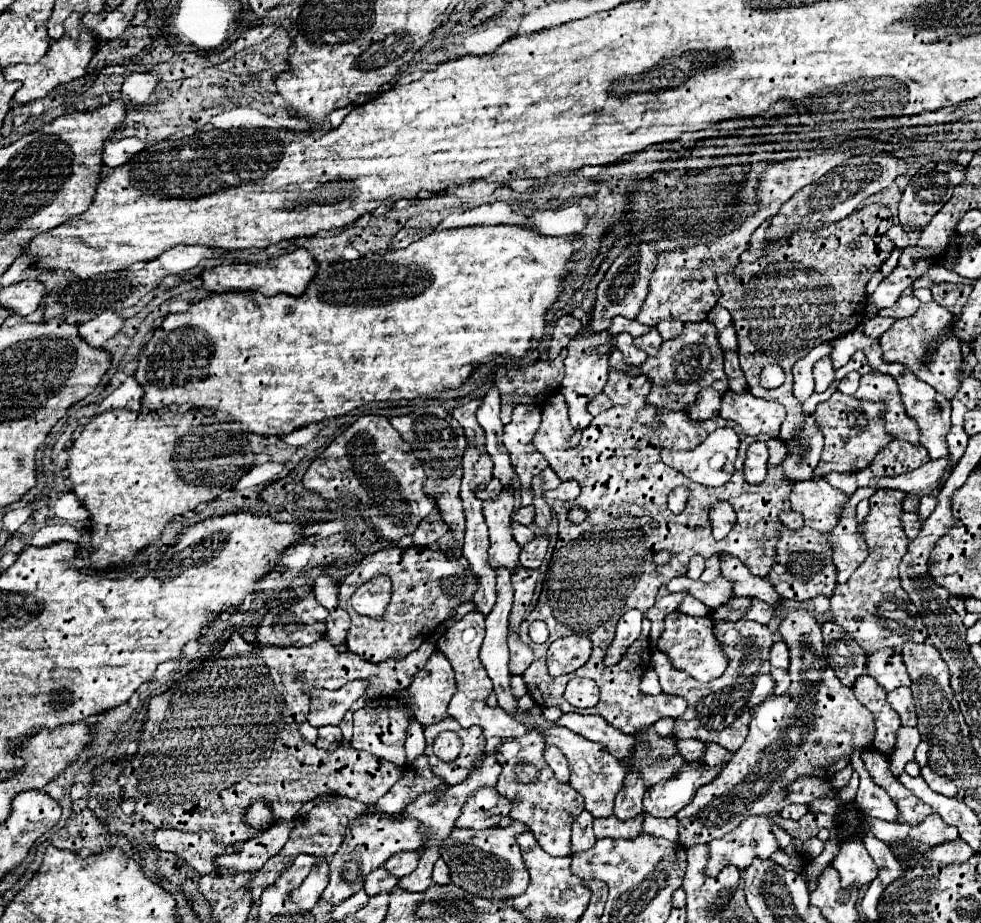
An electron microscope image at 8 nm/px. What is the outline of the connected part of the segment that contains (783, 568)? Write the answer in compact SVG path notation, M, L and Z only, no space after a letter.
M782 527L776 553L776 563L770 571L770 583L782 599L802 603L806 599L814 599L816 595L832 597L836 587L836 567L832 563L832 545L826 535L810 527L802 527L800 531L788 531L786 527Z

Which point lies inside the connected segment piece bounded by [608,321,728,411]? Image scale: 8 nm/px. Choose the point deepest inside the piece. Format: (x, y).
(683, 368)

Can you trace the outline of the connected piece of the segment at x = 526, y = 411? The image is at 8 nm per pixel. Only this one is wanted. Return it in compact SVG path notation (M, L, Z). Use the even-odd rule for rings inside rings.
M516 405L512 421L504 427L504 445L510 451L512 465L522 481L520 497L522 505L532 505L532 477L548 467L548 461L532 445L532 437L540 427L540 407L538 405Z

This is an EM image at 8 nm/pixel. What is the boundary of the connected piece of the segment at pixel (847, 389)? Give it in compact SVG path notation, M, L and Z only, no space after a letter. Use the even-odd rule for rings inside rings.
M850 371L838 385L838 389L844 393L844 395L854 395L856 389L858 389L858 381L860 381L860 373L856 371Z

